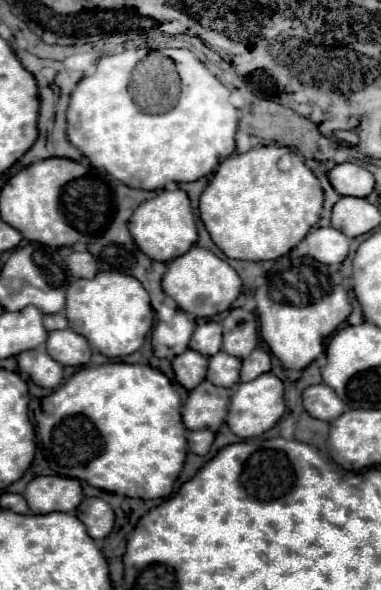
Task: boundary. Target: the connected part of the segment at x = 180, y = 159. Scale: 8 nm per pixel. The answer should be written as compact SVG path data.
M147 49L123 51L117 55L107 55L97 61L93 75L83 77L75 91L71 93L71 103L67 109L67 139L89 159L93 167L107 173L113 179L125 183L133 189L155 191L163 189L169 181L185 183L197 181L209 175L221 159L229 157L235 151L235 134L237 133L237 109L229 101L229 89L207 71L207 67L189 51L189 49L165 49L165 55L171 57L177 65L181 77L181 95L177 105L163 115L143 113L131 99L129 79L137 61Z

